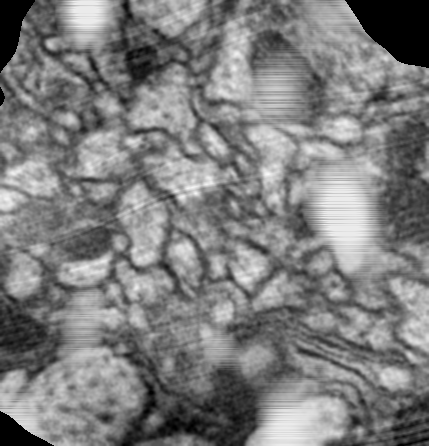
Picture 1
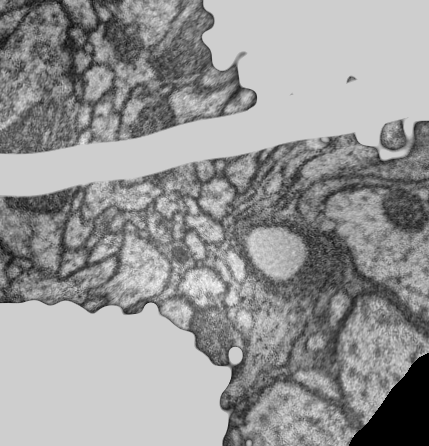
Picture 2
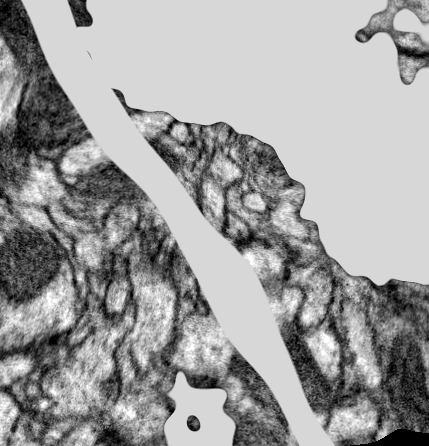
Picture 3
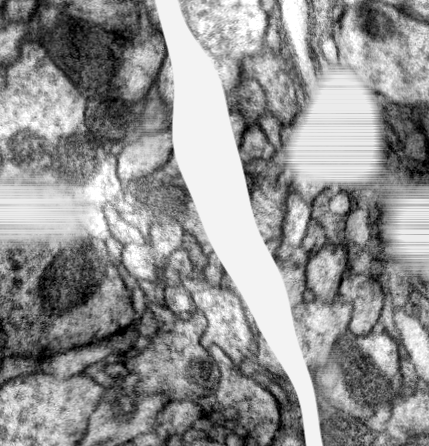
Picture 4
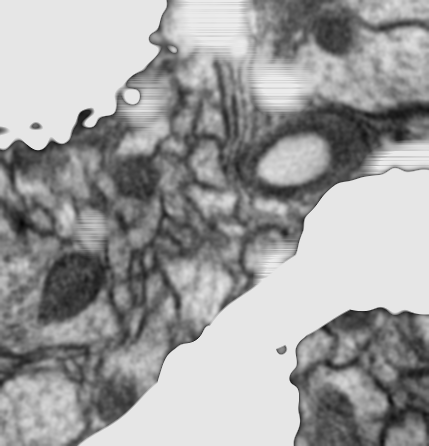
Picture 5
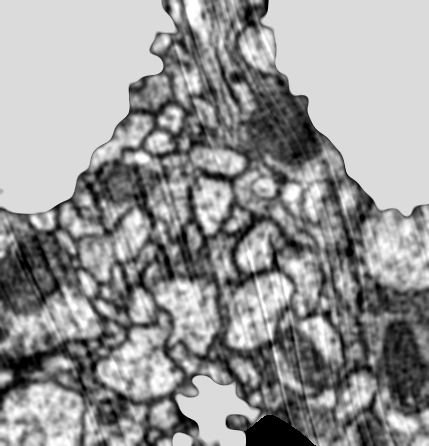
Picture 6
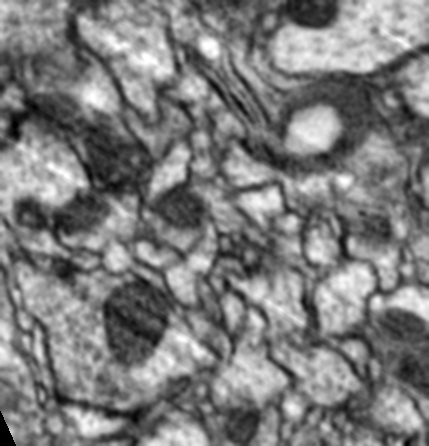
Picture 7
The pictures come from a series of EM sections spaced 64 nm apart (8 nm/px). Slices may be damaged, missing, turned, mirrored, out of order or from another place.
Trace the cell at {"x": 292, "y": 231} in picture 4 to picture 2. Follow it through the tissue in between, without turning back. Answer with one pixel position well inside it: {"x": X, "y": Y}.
{"x": 208, "y": 230}

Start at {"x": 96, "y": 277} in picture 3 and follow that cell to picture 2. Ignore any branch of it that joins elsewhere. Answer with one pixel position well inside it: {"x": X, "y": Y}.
{"x": 102, "y": 223}

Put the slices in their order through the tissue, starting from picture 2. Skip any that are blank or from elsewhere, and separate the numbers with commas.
2, 5, 7, 1, 6, 3, 4

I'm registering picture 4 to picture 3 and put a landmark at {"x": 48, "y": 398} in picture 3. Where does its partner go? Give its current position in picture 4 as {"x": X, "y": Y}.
{"x": 136, "y": 373}

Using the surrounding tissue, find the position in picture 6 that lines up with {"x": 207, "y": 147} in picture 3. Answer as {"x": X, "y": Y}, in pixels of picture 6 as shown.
{"x": 198, "y": 148}

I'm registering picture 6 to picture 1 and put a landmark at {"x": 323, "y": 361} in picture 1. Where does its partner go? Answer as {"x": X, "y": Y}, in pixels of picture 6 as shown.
{"x": 229, "y": 81}

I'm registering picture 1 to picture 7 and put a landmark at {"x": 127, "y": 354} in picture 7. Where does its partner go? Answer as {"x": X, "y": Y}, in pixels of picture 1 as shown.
{"x": 270, "y": 48}

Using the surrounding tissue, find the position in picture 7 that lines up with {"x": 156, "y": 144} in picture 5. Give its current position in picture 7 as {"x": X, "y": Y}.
{"x": 186, "y": 166}

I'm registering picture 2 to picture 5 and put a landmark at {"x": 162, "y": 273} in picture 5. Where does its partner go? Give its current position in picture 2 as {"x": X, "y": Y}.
{"x": 118, "y": 246}

